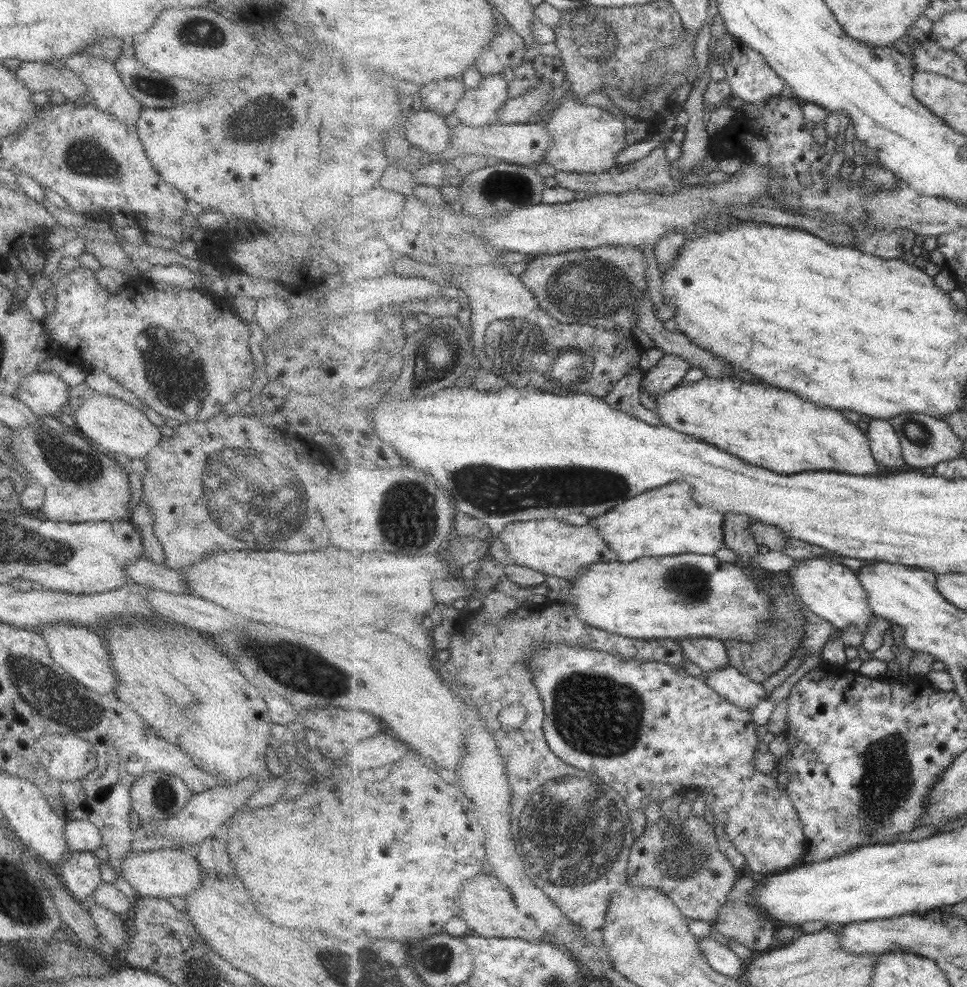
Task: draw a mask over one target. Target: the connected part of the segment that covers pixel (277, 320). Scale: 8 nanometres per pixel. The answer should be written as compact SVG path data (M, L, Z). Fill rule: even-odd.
M268 296L255 301L254 316L257 325L265 334L272 334L284 327L291 312L291 306L280 298Z

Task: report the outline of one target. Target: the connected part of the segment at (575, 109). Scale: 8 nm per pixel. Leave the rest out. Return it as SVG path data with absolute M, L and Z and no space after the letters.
M563 102L551 111L548 119L551 146L545 150L546 162L557 171L597 174L611 171L617 165L617 155L627 147L625 122L609 110L579 102Z

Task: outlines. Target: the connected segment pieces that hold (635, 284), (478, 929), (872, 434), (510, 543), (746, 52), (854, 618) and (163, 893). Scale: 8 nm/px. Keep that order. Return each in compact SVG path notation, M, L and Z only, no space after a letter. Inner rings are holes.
M605 244L561 254L537 255L527 263L527 270L520 278L533 291L541 308L559 322L621 330L625 338L634 340L637 310L649 287L647 270L647 259L641 247Z
M489 870L473 876L472 880L463 884L463 890L457 896L457 903L461 907L459 918L464 920L469 933L484 938L519 938L531 942L542 942L542 939L546 938L545 931L539 927L539 923L533 917L519 911L509 886Z
M872 419L867 429L874 458L887 468L907 466L901 447L901 437L893 423L885 419Z
M561 519L530 520L509 524L498 536L514 564L568 581L577 578L585 568L596 563L617 561L619 555L609 547L592 524L574 526Z
M737 40L725 67L732 94L747 103L767 101L785 88L785 79L751 46Z
M815 557L797 562L793 568L788 569L791 575L791 584L796 593L799 593L804 604L813 613L832 622L838 629L847 630L855 626L862 636L865 636L873 622L872 607L868 600L868 591L857 577L856 568L848 568L843 563L827 558Z
M163 847L151 851L129 850L127 856L121 860L119 871L121 871L121 876L123 876L125 881L135 890L137 897L155 897L162 899L167 899L170 896L185 897L201 884L200 864L190 855L185 855L183 849L181 850L179 848Z

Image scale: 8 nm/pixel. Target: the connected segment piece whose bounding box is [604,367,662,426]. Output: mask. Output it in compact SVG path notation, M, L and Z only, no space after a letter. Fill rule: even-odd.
M641 367L631 369L621 381L617 381L613 390L605 396L604 401L616 407L617 410L625 411L627 414L643 420L643 422L648 422L653 426L661 426L661 417L655 411L653 412L641 404L643 374L645 371Z

